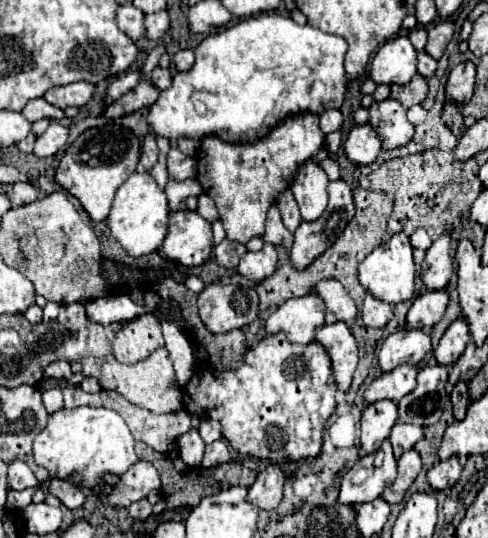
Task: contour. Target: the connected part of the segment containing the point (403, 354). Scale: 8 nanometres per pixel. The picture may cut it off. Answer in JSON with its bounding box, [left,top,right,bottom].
[378,327,432,371]

